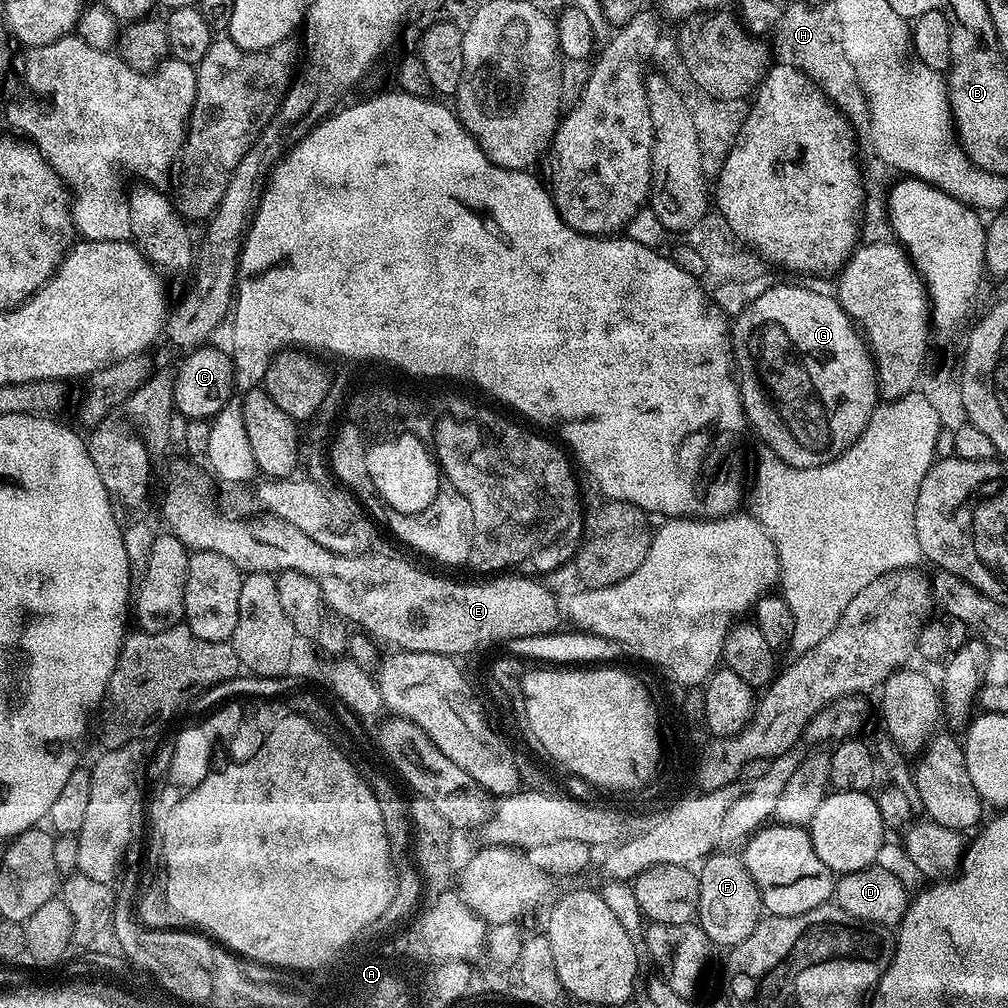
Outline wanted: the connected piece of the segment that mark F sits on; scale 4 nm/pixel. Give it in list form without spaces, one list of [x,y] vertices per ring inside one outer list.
[[[731,851],[715,852],[699,865],[700,907],[698,923],[713,945],[721,944],[724,950],[731,950],[746,938],[750,938],[762,919],[760,891],[750,878],[743,859]]]

